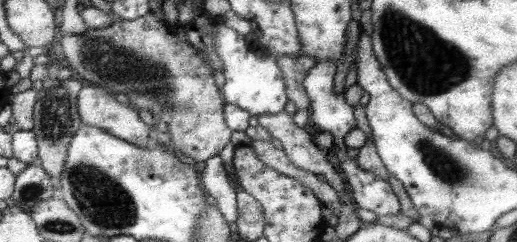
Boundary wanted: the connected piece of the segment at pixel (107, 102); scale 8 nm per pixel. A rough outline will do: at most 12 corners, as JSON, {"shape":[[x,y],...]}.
{"shape":[[85,87],[79,97],[83,123],[149,145],[153,127],[105,89]]}

